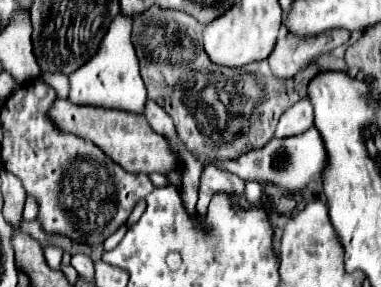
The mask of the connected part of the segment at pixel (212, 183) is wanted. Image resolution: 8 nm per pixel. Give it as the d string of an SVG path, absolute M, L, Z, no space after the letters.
M207 165L201 175L201 185L199 185L199 201L197 201L197 211L207 211L207 205L217 191L229 191L233 195L243 195L245 191L245 181L221 167Z

